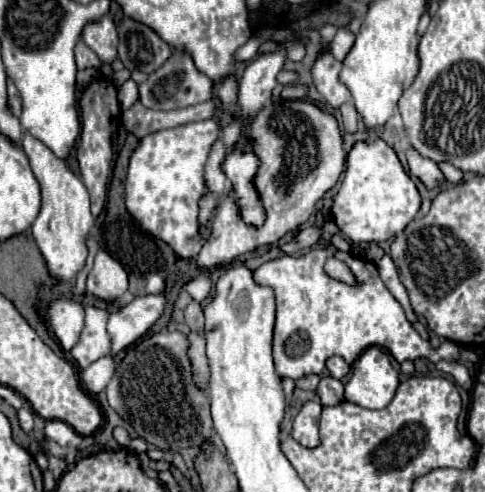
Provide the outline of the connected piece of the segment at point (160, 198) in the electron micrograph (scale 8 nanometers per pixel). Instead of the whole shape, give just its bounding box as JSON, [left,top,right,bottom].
[126,120,220,262]

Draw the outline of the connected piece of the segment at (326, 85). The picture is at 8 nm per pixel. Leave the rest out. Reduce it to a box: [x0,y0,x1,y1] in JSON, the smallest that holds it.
[310,48,352,108]

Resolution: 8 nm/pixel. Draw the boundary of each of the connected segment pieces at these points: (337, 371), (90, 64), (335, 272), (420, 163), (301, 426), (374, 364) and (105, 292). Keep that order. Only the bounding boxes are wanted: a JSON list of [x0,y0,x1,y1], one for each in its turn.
[[326,356,350,378],[74,42,102,70],[326,258,356,284],[406,148,444,190],[292,400,322,448],[346,346,398,408],[86,250,128,302]]

